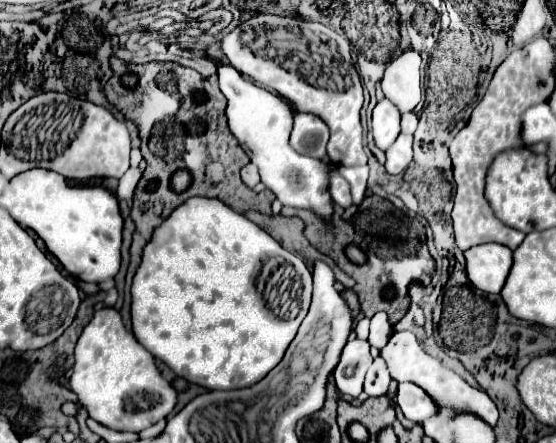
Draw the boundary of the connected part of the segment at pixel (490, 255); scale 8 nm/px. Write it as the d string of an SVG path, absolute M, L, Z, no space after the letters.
M480 244L464 252L468 280L484 292L498 294L512 270L514 256L504 244Z

